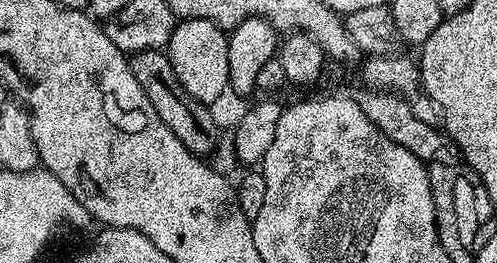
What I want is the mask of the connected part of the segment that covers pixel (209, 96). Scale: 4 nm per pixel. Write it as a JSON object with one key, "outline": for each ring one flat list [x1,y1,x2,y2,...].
{"outline":[[181,20,171,34,167,49,171,70,175,70,175,78,183,82,183,90,201,104,216,105,216,100,229,88,228,45,226,29,206,20]]}

